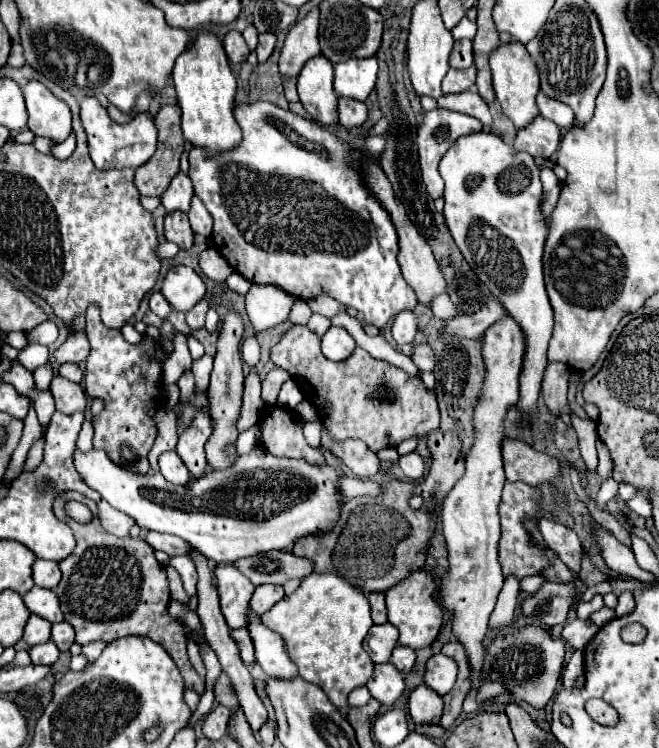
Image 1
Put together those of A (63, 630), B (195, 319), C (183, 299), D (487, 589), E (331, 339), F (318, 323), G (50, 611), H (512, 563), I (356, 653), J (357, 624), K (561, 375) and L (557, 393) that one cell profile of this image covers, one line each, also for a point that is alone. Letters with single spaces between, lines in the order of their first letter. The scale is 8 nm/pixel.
A
B
C
D
E
F
G
H
I J
K L

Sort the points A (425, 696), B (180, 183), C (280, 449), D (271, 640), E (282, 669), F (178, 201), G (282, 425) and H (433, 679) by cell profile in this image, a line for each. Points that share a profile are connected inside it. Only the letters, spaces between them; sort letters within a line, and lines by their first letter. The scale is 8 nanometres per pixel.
A
B F
C G
D E
H

